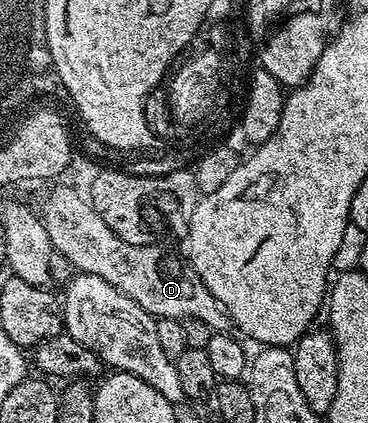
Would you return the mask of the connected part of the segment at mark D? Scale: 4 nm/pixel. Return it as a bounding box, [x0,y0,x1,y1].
[38,185,233,333]

